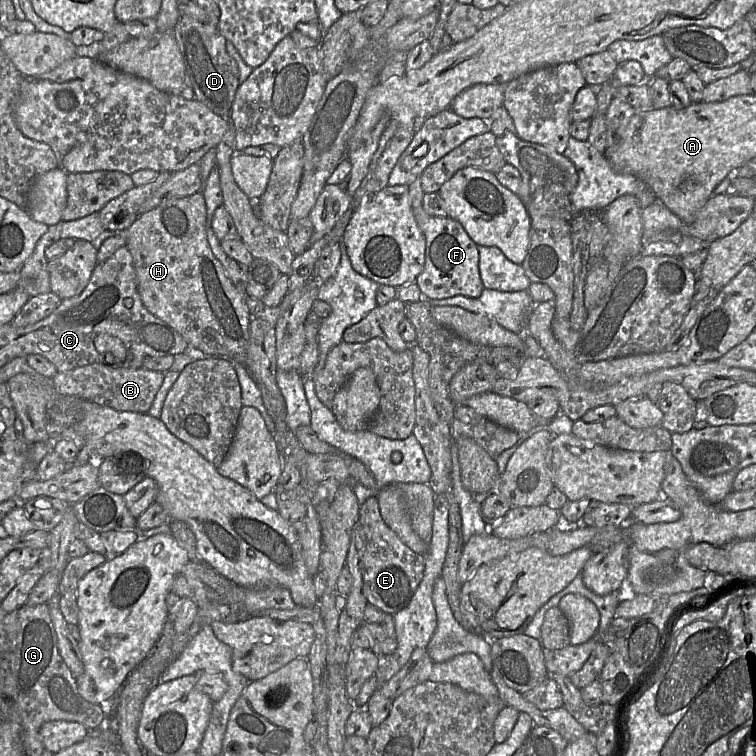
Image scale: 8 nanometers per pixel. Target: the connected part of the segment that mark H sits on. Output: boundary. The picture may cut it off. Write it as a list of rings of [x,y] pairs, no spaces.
[[[201,192],[170,199],[140,215],[126,229],[126,246],[133,258],[138,292],[146,309],[180,333],[189,346],[211,355],[211,358],[245,365],[251,315],[245,295],[238,292],[214,256],[207,241],[206,228],[207,209]]]

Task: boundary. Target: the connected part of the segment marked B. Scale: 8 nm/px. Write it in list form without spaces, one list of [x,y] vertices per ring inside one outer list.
[[[90,364],[57,372],[52,378],[59,395],[67,395],[113,408],[117,411],[147,413],[164,379],[164,373],[145,369],[115,368],[106,364]]]

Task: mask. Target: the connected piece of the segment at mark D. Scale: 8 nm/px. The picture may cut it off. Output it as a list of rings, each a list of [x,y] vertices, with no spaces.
[[[187,15],[179,16],[173,28],[173,36],[182,55],[185,77],[189,80],[194,99],[218,116],[229,120],[240,81],[238,65],[226,49],[226,38],[217,27],[199,22]]]

